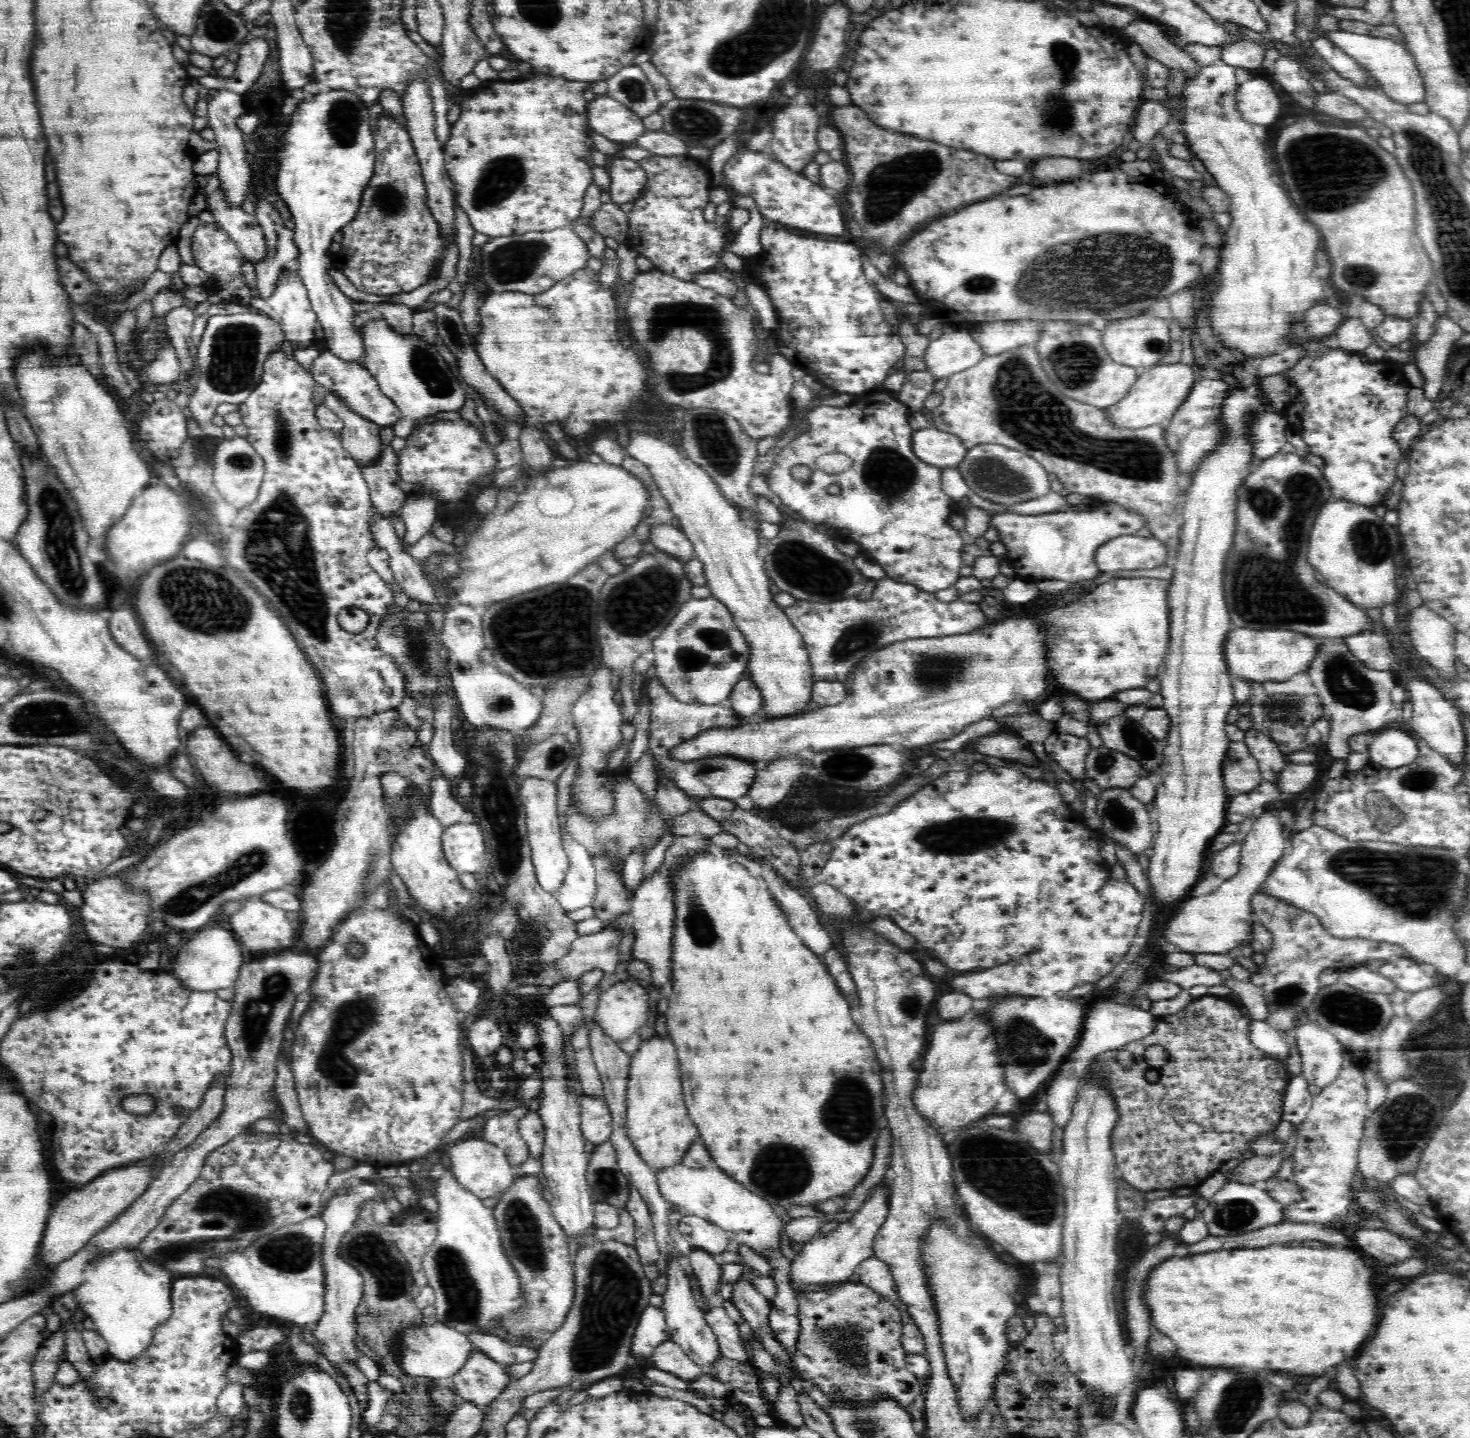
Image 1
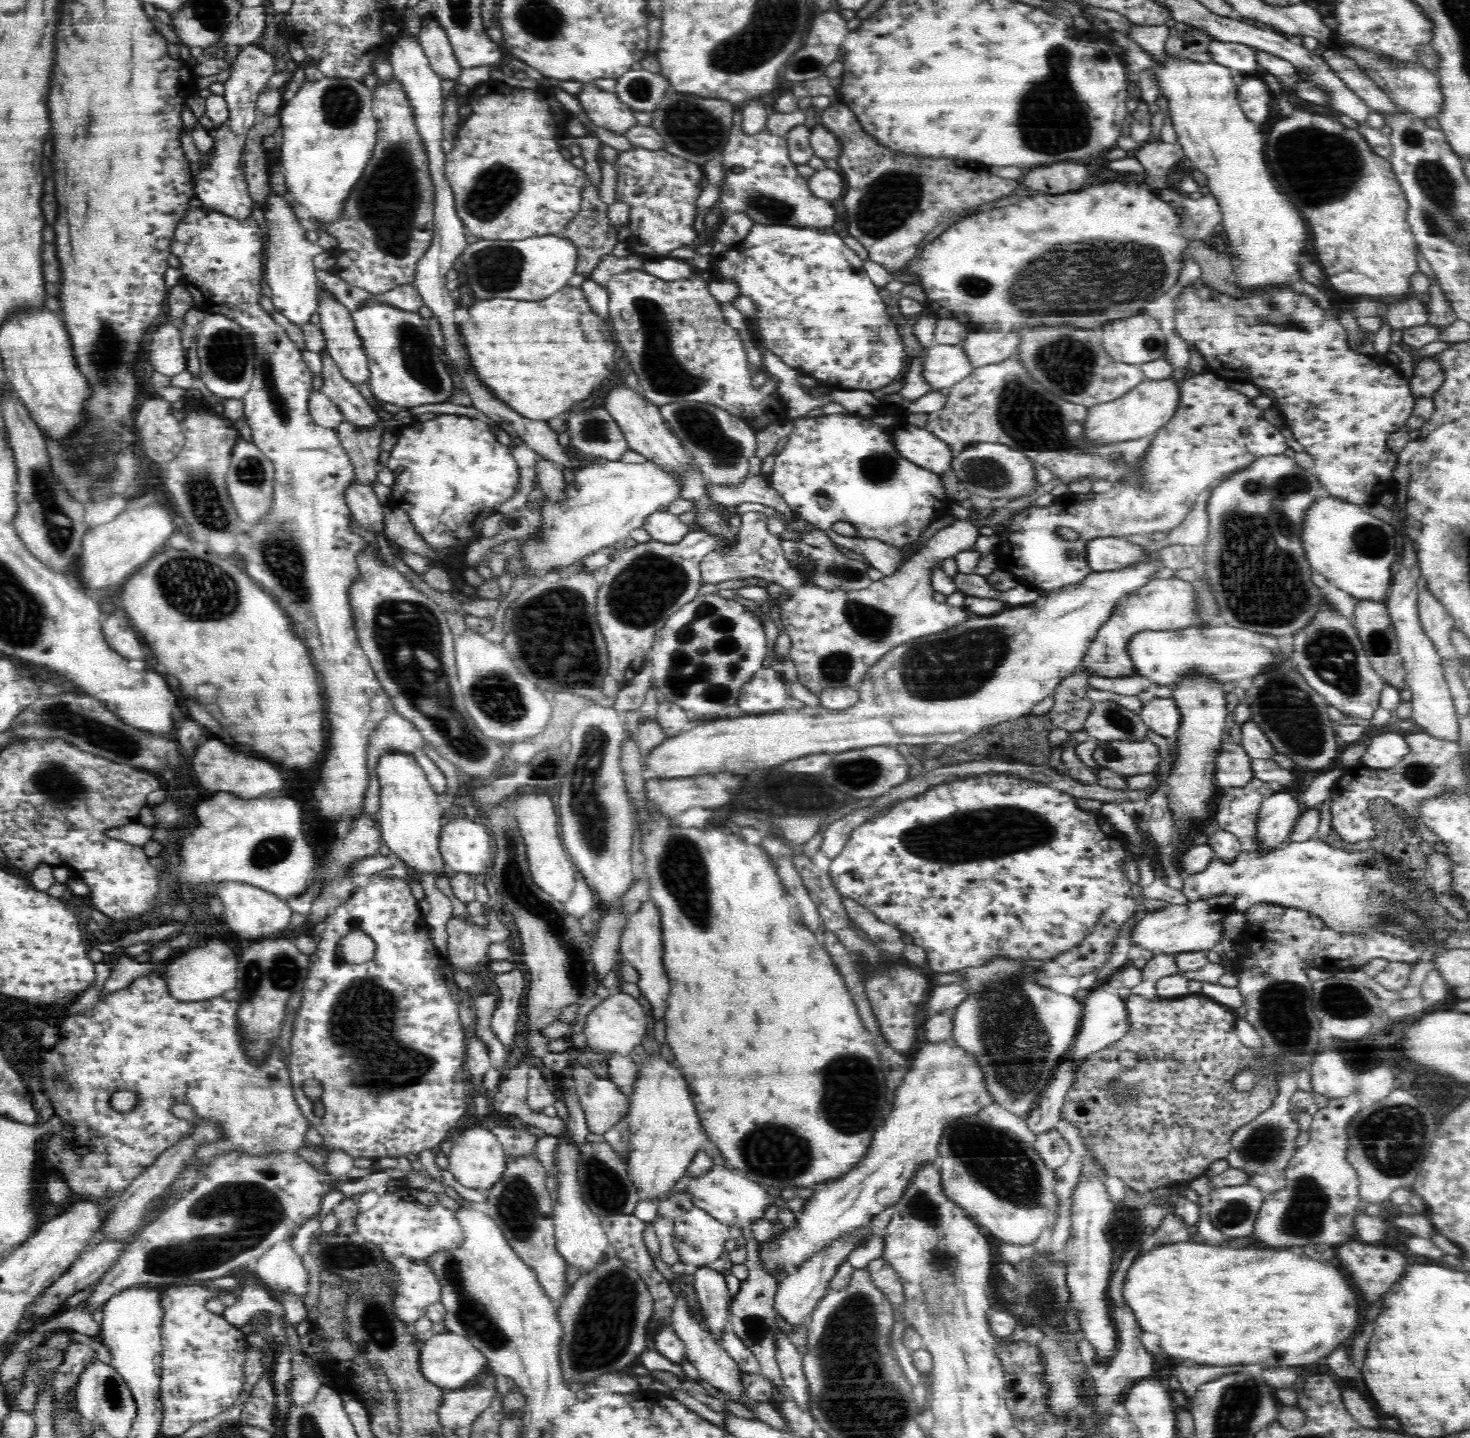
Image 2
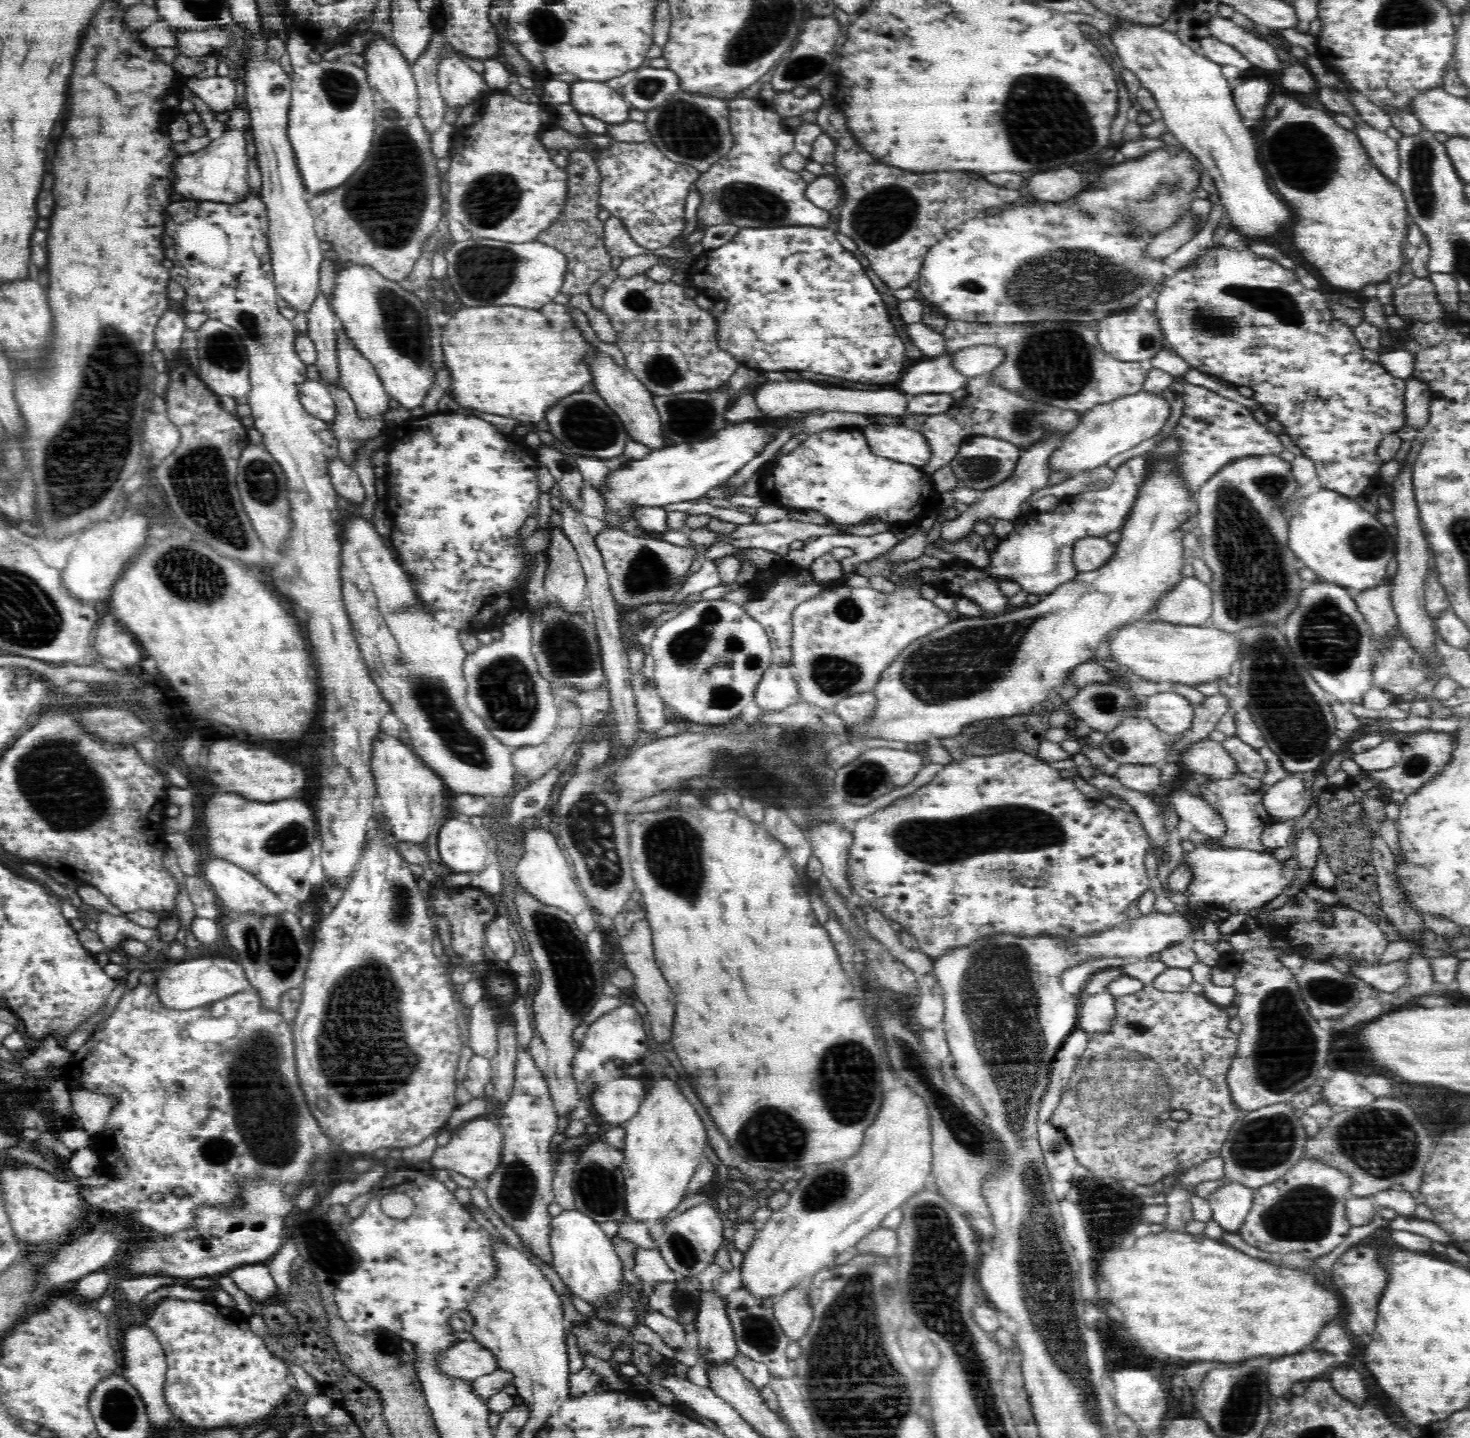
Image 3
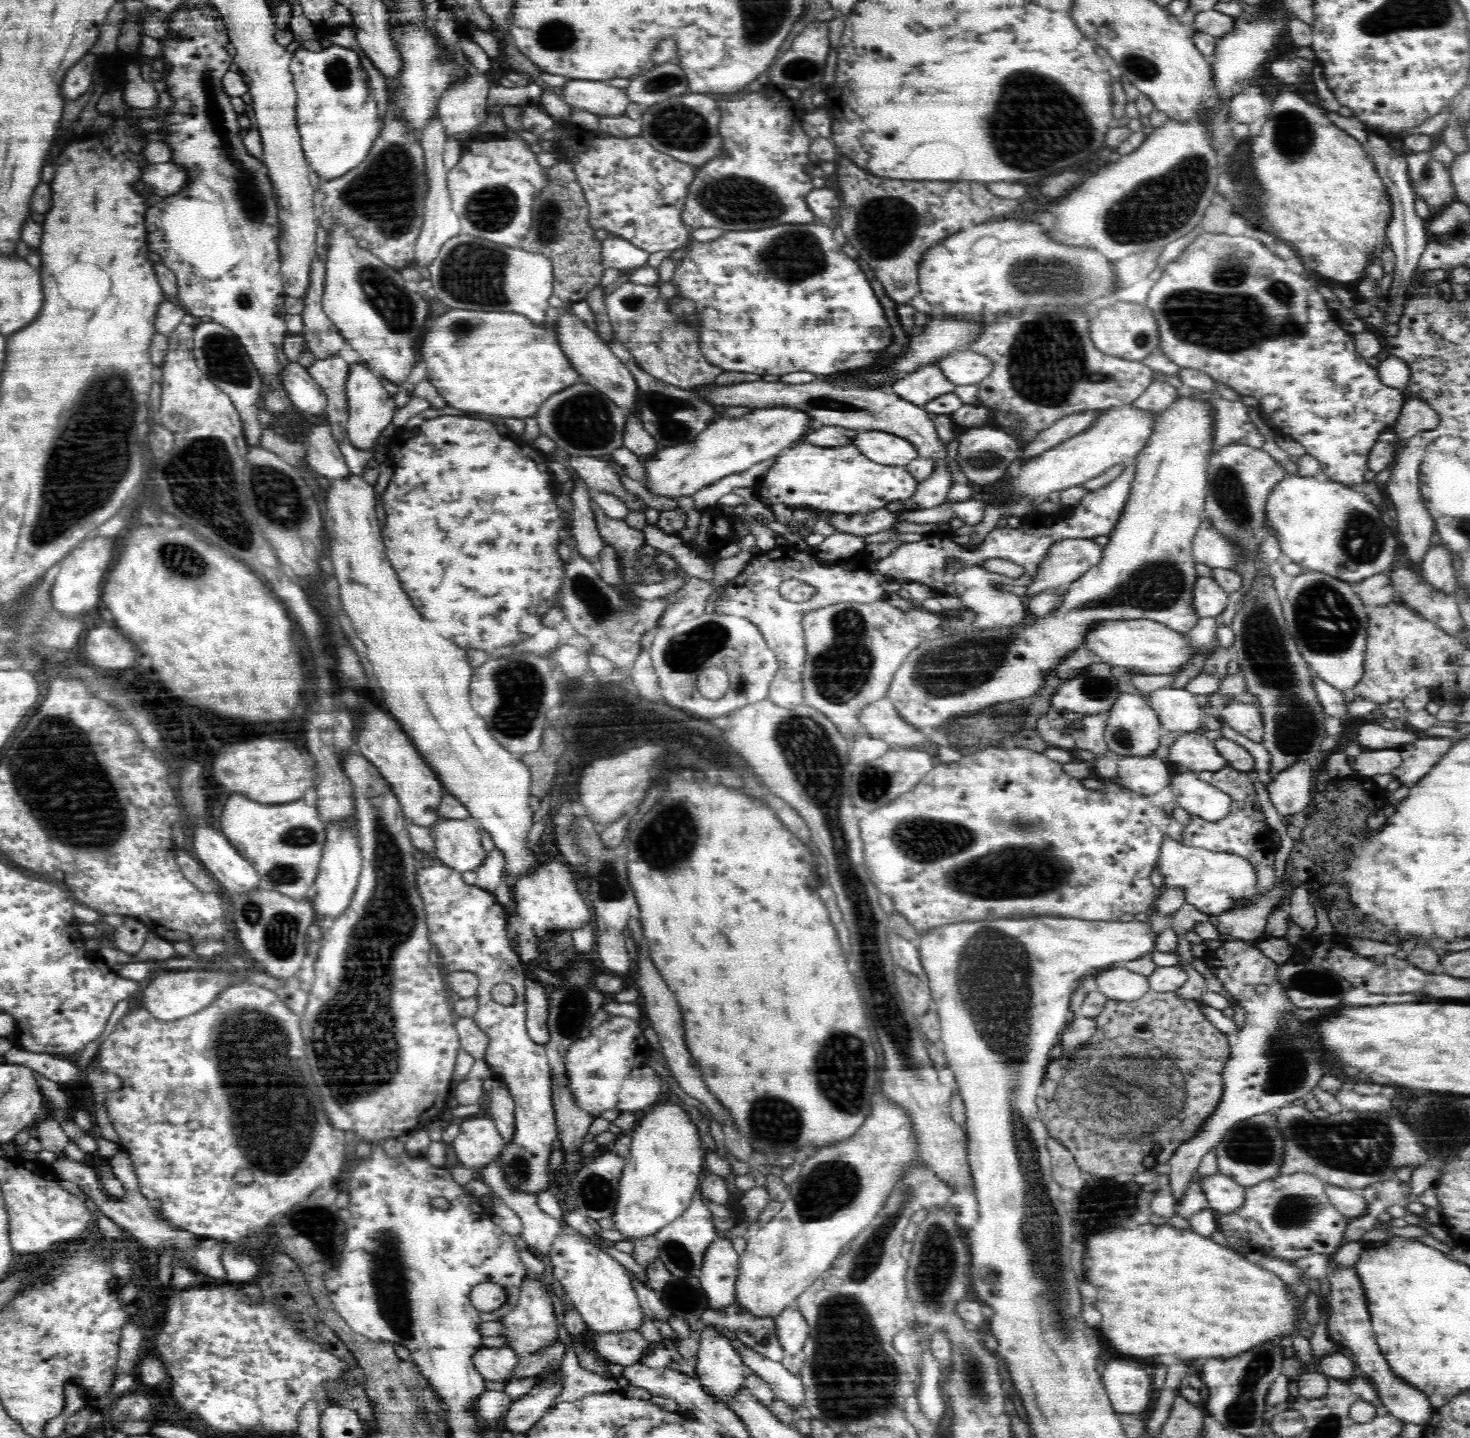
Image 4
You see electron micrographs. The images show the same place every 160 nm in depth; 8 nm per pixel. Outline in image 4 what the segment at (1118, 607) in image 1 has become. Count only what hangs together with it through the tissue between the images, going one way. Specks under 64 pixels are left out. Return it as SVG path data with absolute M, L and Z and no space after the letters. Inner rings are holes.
M1199 577L1192 590L1192 610L1196 616L1216 617L1228 604L1228 593L1220 587L1214 577Z

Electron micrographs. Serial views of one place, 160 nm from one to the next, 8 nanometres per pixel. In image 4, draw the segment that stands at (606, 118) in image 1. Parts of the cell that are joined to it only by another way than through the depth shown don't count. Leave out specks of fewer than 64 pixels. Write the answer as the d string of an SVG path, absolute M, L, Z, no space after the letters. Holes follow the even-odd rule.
M570 80L564 86L564 100L572 106L600 116L619 117L625 114L630 104L630 98L624 90L594 80Z

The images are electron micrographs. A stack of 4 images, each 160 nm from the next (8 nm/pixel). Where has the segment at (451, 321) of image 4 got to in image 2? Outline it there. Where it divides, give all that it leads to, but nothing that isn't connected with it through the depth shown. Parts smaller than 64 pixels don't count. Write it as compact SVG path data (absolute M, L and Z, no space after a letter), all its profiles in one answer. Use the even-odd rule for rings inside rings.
M567 285L540 301L506 298L476 300L469 312L470 318L459 325L459 333L468 346L472 370L496 398L526 418L548 420L560 412L568 412L576 402L590 398L606 378L618 374L610 326L604 322L603 316L596 315L588 306L582 287Z

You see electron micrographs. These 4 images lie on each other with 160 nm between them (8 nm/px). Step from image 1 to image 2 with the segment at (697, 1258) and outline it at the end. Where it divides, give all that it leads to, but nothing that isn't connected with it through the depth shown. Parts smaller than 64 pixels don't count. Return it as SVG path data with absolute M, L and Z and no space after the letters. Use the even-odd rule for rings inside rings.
M700 1267L692 1271L702 1318L714 1337L719 1340L726 1330L731 1304L724 1274L709 1267Z

